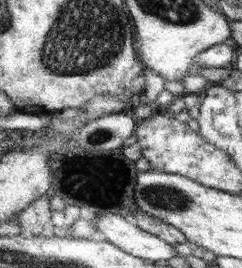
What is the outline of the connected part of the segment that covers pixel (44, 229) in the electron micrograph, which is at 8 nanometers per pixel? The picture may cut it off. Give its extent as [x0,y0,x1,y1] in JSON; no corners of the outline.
[16,195,57,236]

